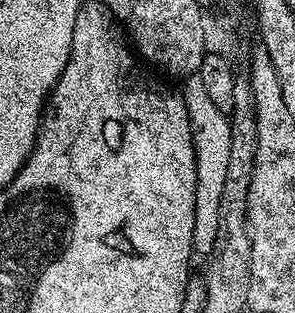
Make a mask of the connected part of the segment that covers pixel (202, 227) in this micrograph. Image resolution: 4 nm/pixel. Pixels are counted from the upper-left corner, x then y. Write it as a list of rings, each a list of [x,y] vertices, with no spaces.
[[[198,74],[190,76],[184,81],[185,92],[183,99],[187,106],[187,118],[191,122],[193,131],[193,145],[195,146],[195,234],[193,235],[193,250],[198,257],[212,257],[217,239],[221,233],[219,222],[219,201],[223,198],[223,186],[227,176],[221,176],[221,122],[227,118],[226,113],[211,102],[203,78]]]

